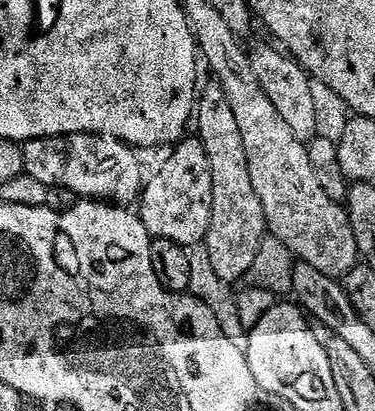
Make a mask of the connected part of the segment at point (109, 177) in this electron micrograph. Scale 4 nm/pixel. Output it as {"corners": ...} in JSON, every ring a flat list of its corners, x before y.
{"corners":[[73,134,55,138,31,139,22,146,22,151,25,174,50,189,56,189,56,187,65,187,73,191,89,189,96,194,94,195,96,198,113,202,116,206,126,209,134,208,140,200,143,179,140,179,134,171,137,165,135,160,123,160,124,144,108,140,104,136]]}

